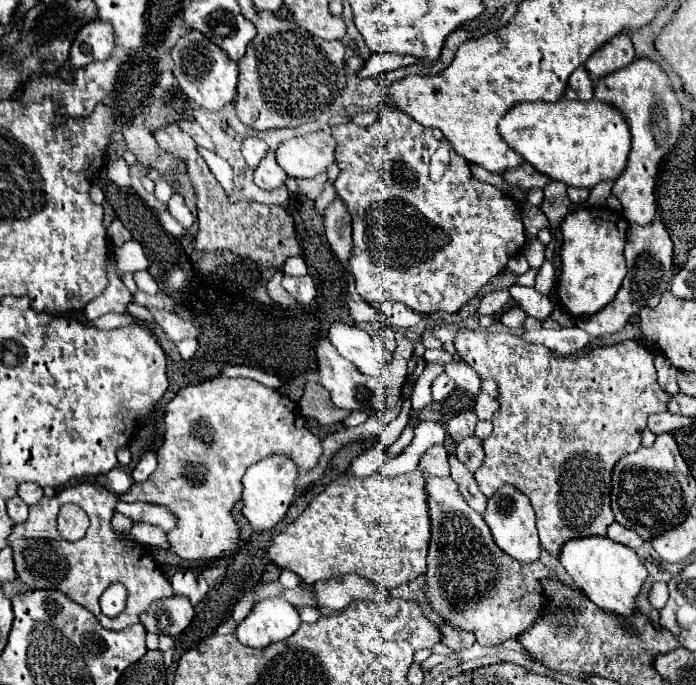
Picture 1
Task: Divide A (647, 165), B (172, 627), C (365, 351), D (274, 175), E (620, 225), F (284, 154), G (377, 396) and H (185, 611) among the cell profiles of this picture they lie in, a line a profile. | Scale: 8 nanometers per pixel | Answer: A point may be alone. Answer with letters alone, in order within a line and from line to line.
A
B H
C
D
E
F
G

